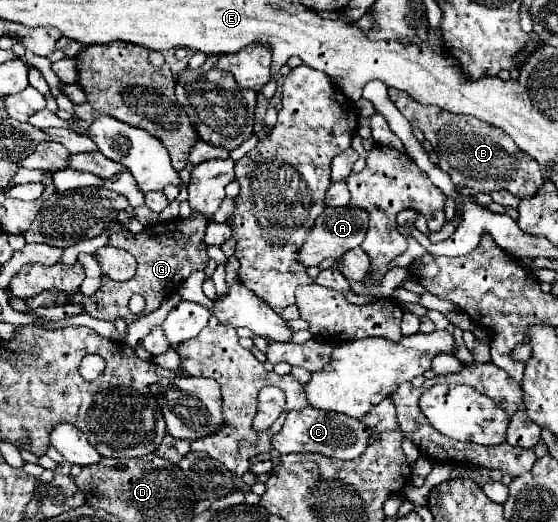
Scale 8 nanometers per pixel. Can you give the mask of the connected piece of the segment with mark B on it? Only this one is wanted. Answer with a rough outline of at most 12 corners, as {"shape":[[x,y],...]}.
{"shape":[[390,99],[426,135],[460,195],[542,187],[540,165],[470,115]]}

